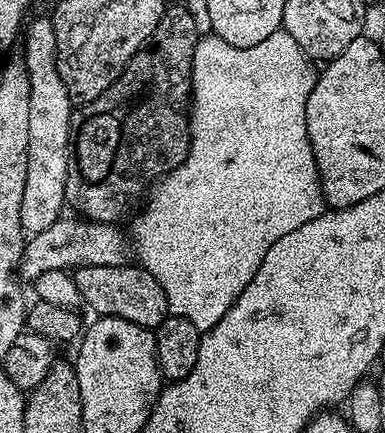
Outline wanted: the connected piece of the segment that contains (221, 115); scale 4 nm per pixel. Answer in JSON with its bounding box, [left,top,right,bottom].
[130,29,326,333]

